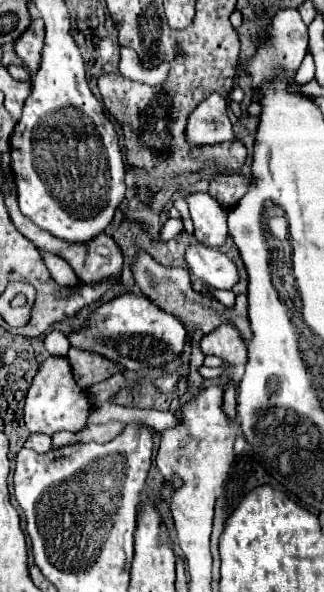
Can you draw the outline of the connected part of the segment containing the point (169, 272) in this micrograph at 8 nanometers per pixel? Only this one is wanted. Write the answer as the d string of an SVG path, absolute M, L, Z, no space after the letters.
M140 253L140 255L138 255L138 261L132 265L132 271L134 271L136 285L140 287L140 291L142 291L152 303L156 303L160 311L168 311L170 315L176 315L176 319L180 319L180 323L186 325L188 339L186 339L184 351L182 351L182 355L180 355L180 365L188 363L188 359L190 359L190 351L192 351L192 335L194 335L196 331L210 333L210 331L214 331L216 327L220 327L220 325L224 325L224 323L232 323L232 325L240 331L242 341L244 341L244 343L250 341L252 331L250 331L250 325L248 325L248 309L246 309L244 299L236 299L236 305L234 305L232 309L230 309L230 307L196 305L196 295L194 295L194 291L190 291L190 295L182 295L182 285L188 283L188 279L182 281L184 269L180 269L180 267L176 267L176 269L162 267L162 265L158 265L148 253Z

